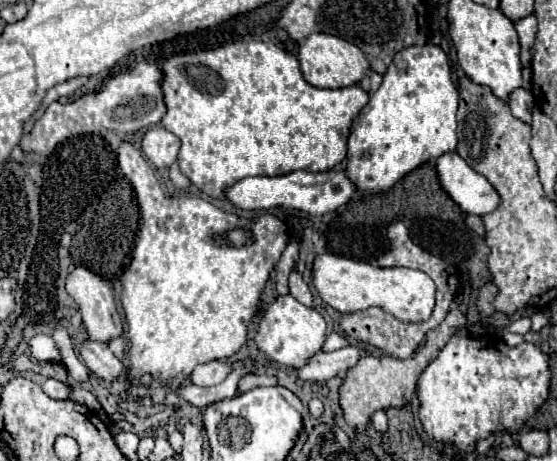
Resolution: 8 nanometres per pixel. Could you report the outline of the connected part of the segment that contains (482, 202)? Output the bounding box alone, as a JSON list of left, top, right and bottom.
[436,152,498,216]

